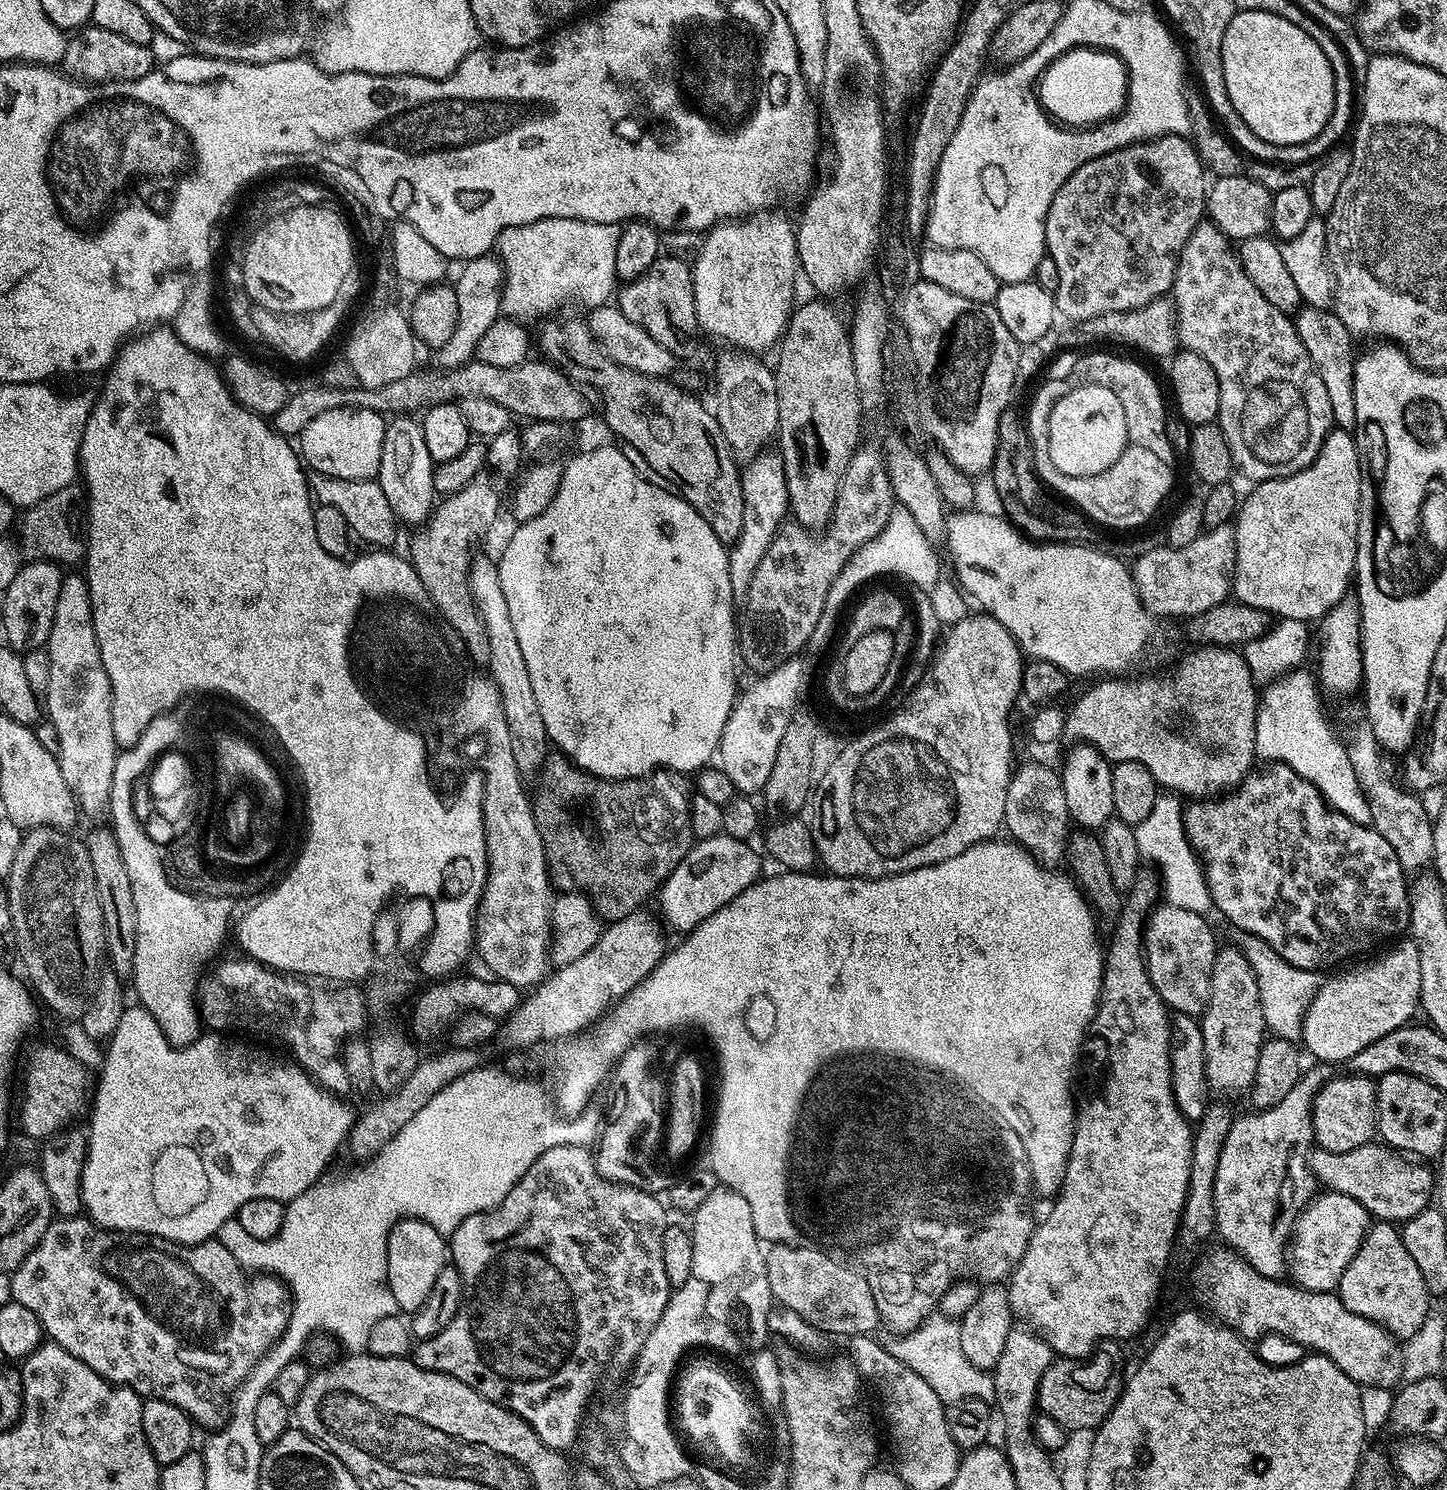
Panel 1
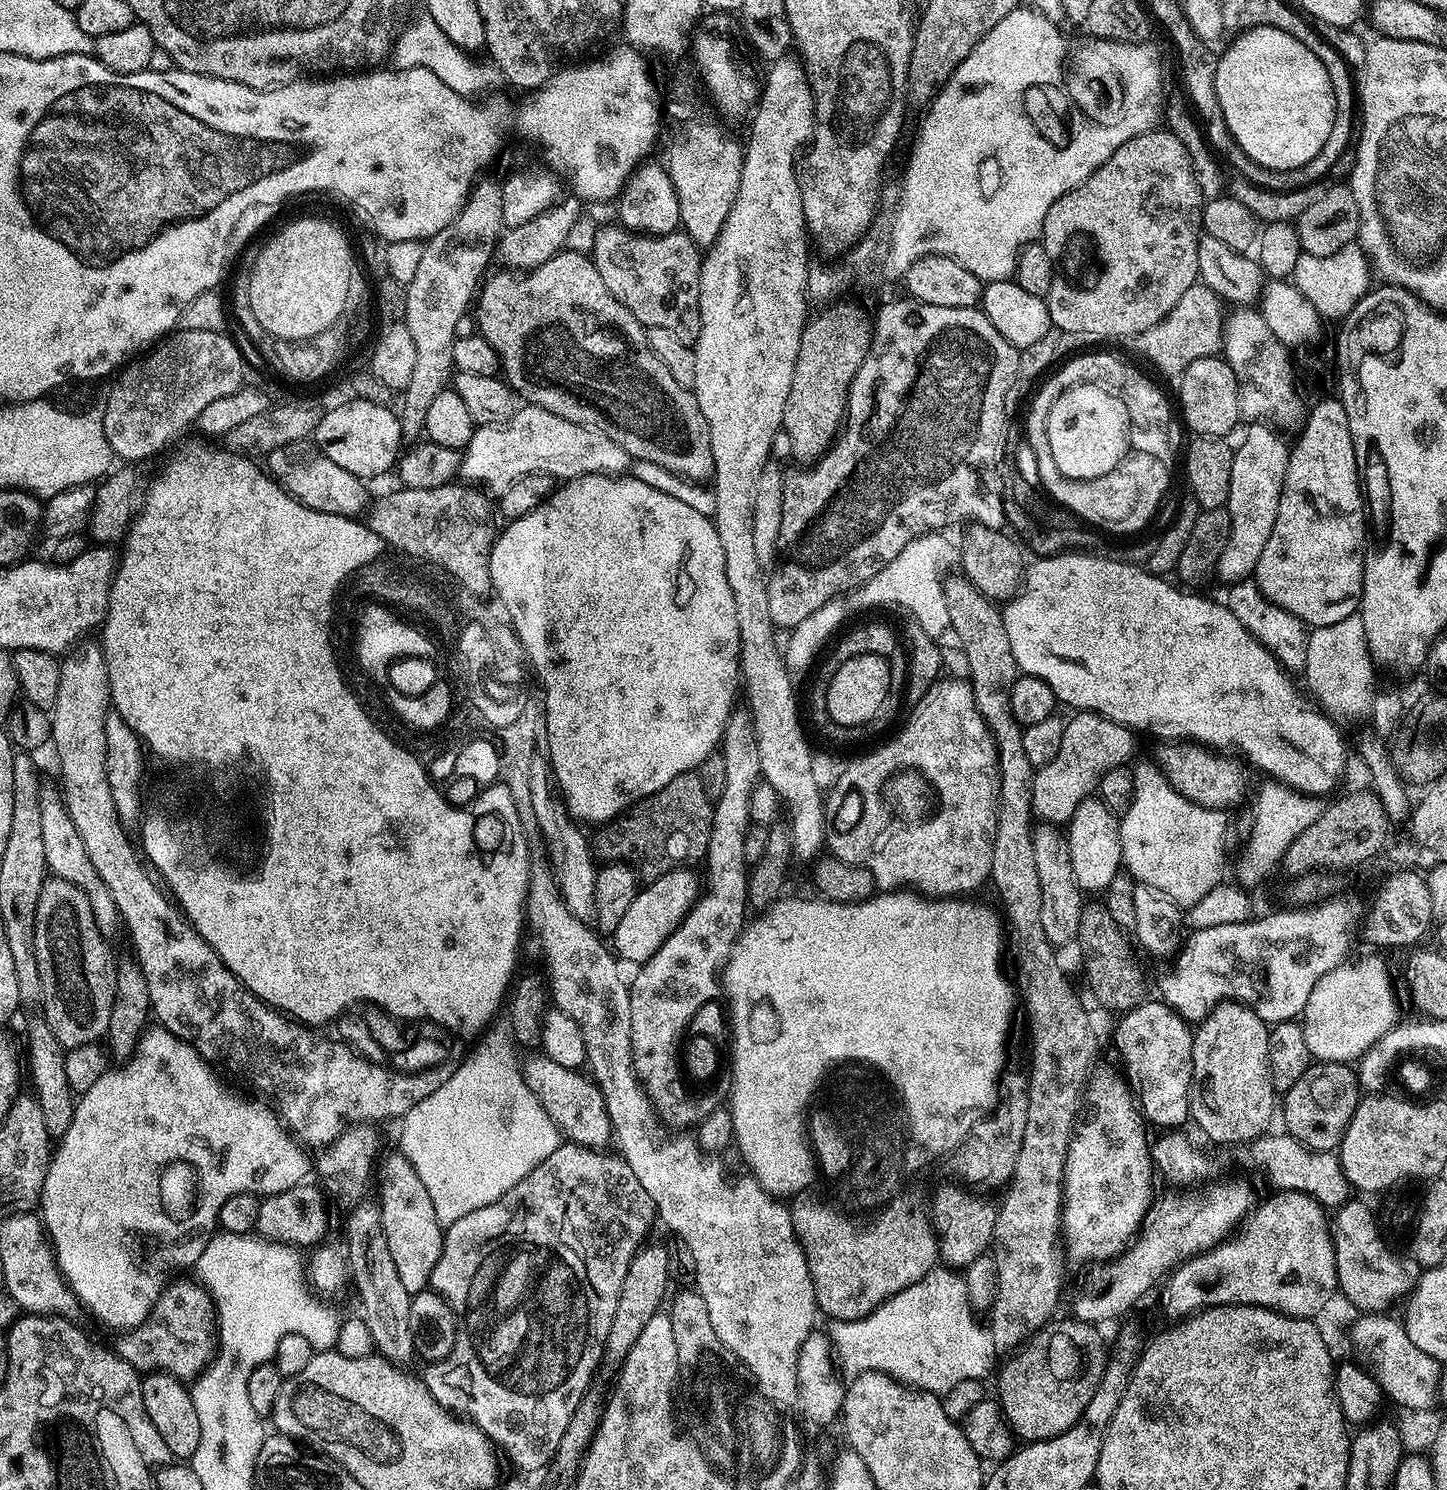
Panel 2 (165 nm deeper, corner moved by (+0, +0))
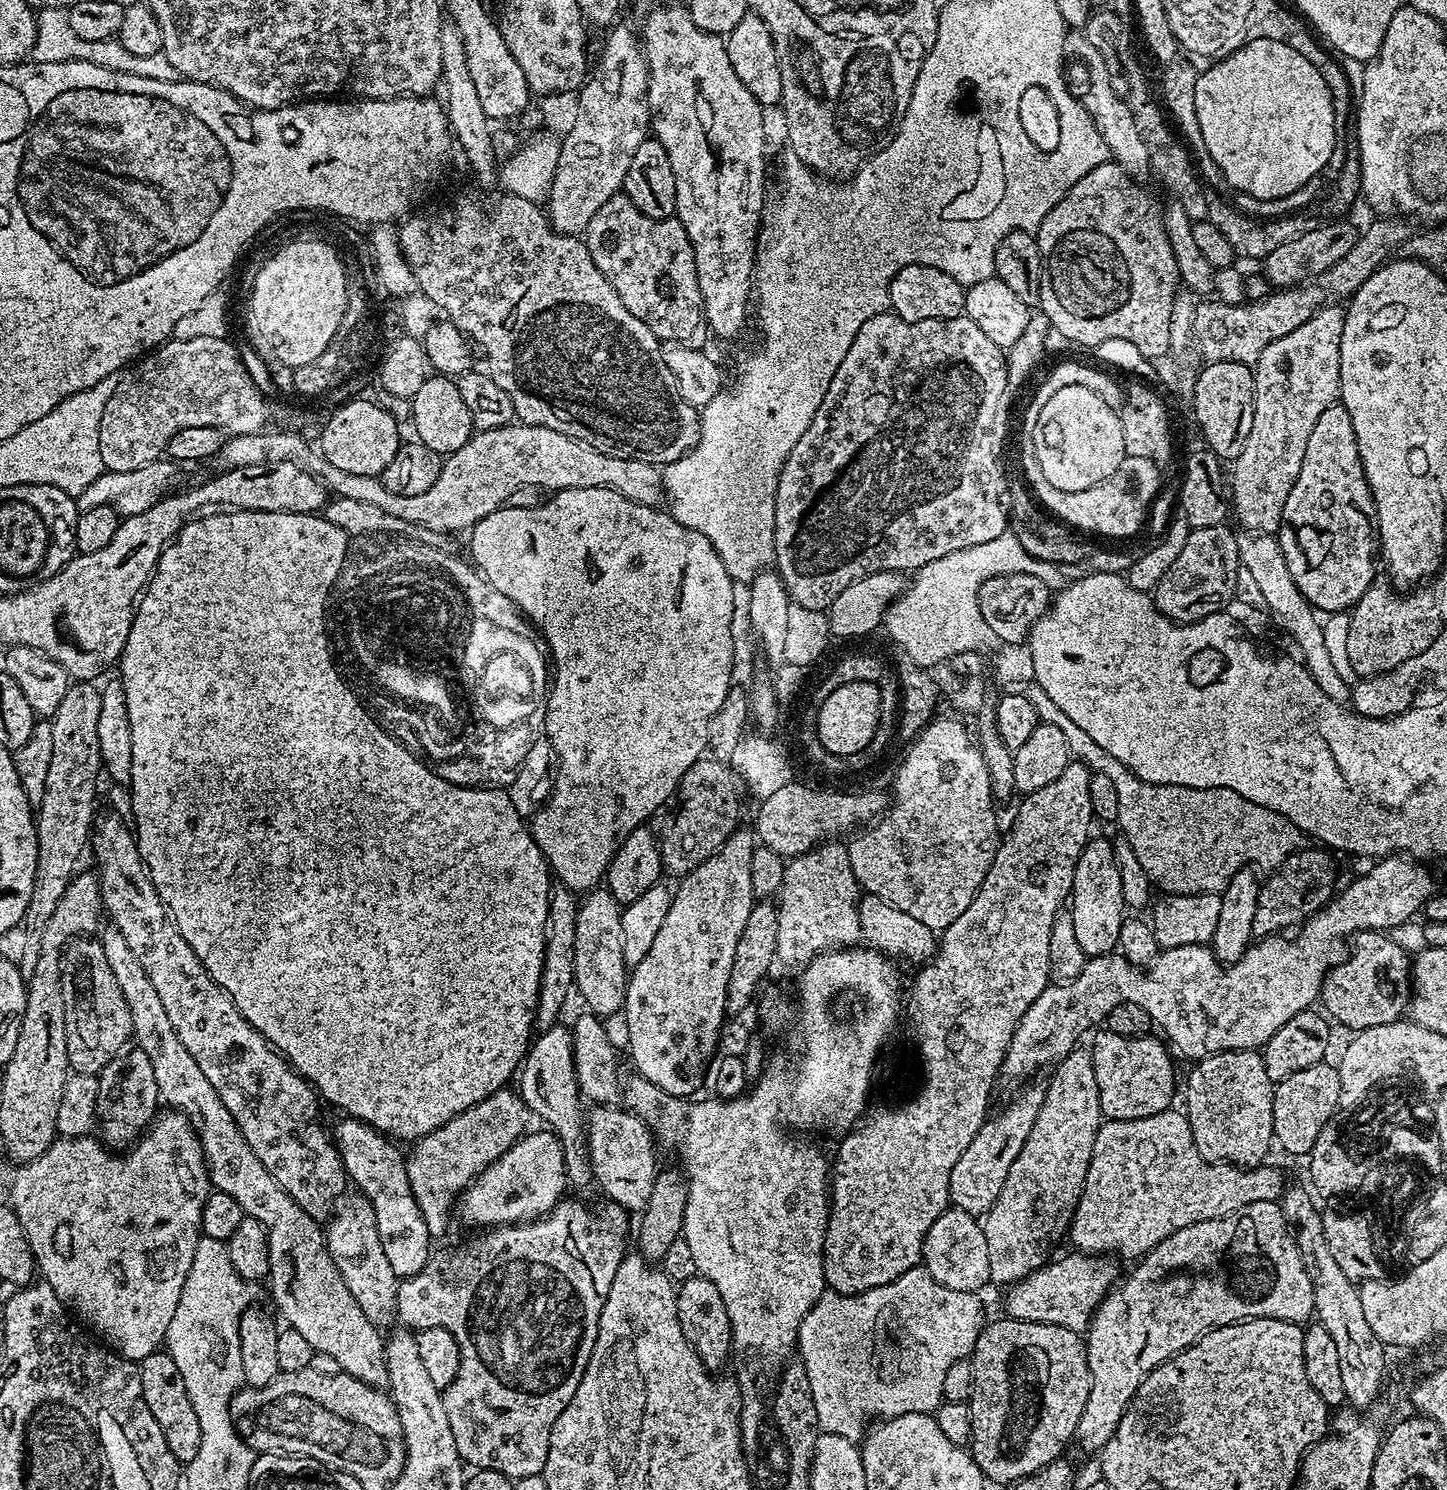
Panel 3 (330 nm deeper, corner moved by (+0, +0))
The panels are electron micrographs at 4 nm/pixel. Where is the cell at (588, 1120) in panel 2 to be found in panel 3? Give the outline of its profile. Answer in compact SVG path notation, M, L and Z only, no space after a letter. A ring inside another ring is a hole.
M592 1106L589 1109L586 1112L586 1140L588 1136L588 1160L592 1163L592 1172L611 1203L619 1204L629 1213L639 1214L646 1202L650 1202L650 1190L654 1190L658 1171L658 1148L652 1129L633 1112L620 1106Z

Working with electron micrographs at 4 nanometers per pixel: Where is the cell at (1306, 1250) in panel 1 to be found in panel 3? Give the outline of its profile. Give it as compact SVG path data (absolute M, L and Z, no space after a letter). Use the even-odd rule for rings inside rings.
M1277 1201L1254 1202L1229 1216L1186 1226L1162 1241L1133 1268L1136 1269L1105 1296L1088 1323L1084 1349L1092 1379L1090 1398L1086 1398L1086 1410L1082 1410L1082 1418L1078 1418L1074 1440L1077 1445L1080 1443L1082 1451L1092 1454L1099 1453L1106 1442L1110 1442L1142 1381L1162 1362L1189 1348L1211 1328L1254 1318L1274 1318L1303 1325L1313 1319L1316 1311L1310 1274L1306 1274L1306 1266L1302 1266L1296 1237Z

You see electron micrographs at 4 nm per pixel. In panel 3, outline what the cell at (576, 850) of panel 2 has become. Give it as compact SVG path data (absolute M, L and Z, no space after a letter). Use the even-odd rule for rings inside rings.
M597 886L583 893L576 910L574 934L576 955L575 987L588 1003L587 1011L599 1018L619 1013L624 1006L624 990L628 987L629 969L622 954L622 905L607 887ZM584 900L584 901L583 901Z

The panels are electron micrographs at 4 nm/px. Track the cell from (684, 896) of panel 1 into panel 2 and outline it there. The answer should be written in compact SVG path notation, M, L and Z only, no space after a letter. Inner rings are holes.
M688 866L678 867L673 872L667 872L658 879L645 883L637 891L634 902L630 902L630 910L626 910L622 922L618 922L615 932L610 936L615 955L621 961L629 960L630 963L636 964L635 966L642 966L684 921L688 911L696 904L702 888L701 881L700 884L696 881L692 870Z

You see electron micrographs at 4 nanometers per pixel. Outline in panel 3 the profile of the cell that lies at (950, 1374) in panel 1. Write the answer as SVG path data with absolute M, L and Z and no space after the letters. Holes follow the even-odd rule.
M923 1266L906 1270L906 1274L894 1278L894 1282L890 1282L886 1286L878 1286L874 1290L859 1292L856 1296L844 1296L841 1292L833 1292L831 1290L825 1291L824 1295L818 1298L816 1305L806 1314L806 1318L802 1322L798 1333L798 1360L799 1363L804 1365L806 1378L810 1380L810 1394L814 1394L814 1410L818 1410L820 1431L838 1434L847 1440L860 1442L863 1441L866 1435L866 1425L873 1418L901 1416L907 1412L935 1413L944 1400L942 1382L946 1382L946 1374L950 1370L950 1366L967 1361L971 1357L974 1346L978 1342L980 1329L986 1323L984 1308L980 1305L980 1300L975 1295L979 1296L975 1291L965 1290L960 1286L939 1284L929 1274L928 1269Z

